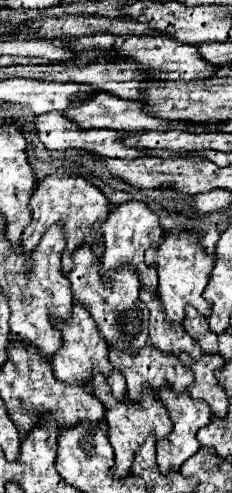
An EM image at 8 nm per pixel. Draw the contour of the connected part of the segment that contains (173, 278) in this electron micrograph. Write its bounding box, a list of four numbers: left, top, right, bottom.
[158,232,214,324]

